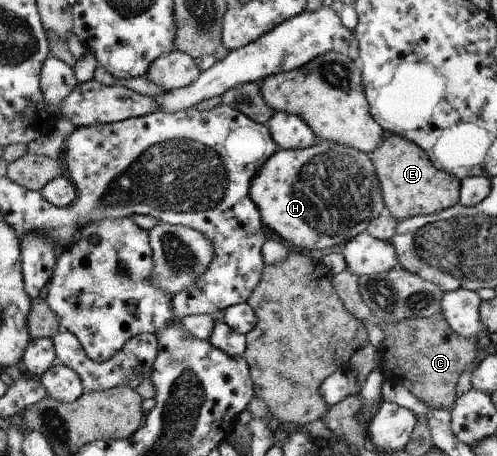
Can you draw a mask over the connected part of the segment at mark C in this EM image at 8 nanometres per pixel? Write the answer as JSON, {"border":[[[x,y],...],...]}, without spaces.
{"border":[[[441,312],[429,317],[414,317],[395,323],[376,320],[376,324],[380,325],[385,334],[378,347],[379,368],[383,378],[403,386],[433,409],[445,409],[450,412],[456,398],[456,382],[462,370],[476,358],[478,338],[468,338],[457,333]]]}

